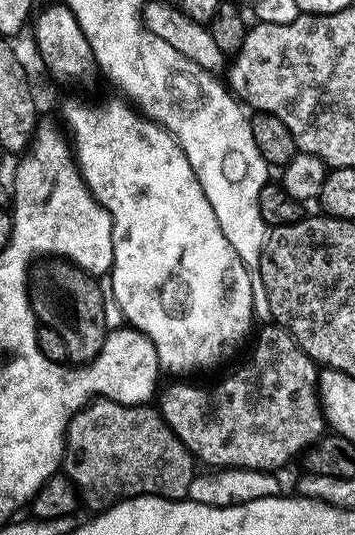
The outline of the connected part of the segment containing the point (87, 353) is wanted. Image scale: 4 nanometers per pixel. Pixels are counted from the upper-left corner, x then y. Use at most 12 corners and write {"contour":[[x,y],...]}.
{"contour":[[60,257],[28,273],[29,307],[69,359],[105,344],[100,282]]}

